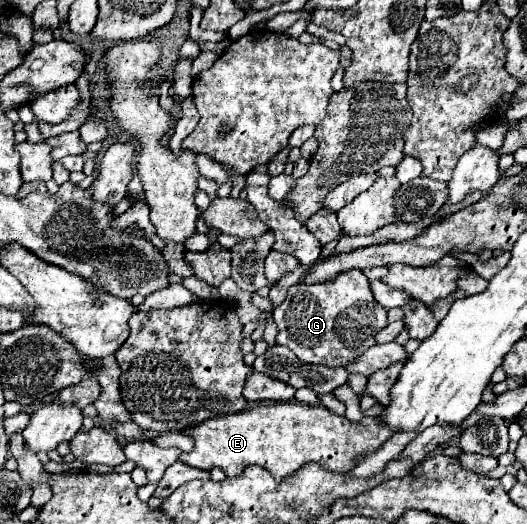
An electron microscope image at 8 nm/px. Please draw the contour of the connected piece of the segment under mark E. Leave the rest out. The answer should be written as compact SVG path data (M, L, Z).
M276 402L268 406L258 404L236 414L214 416L186 428L182 434L194 440L192 452L182 452L178 456L178 460L188 466L202 470L212 470L212 466L218 466L226 476L238 476L248 464L258 464L272 472L276 480L290 476L306 462L316 462L328 472L346 474L358 454L376 450L390 436L388 428L384 428L384 424L376 418L350 422L324 406L306 406L296 402Z

